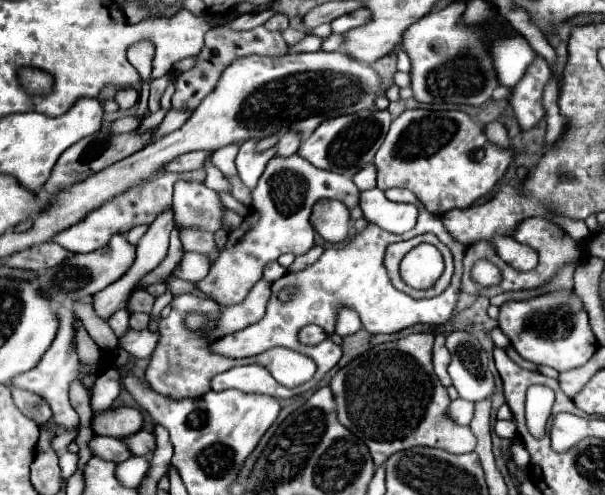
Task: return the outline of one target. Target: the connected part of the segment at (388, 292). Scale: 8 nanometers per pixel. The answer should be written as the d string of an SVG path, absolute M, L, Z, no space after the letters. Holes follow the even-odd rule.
M393 188L393 190L387 190L387 196L389 196L391 200L401 200L401 202L417 204L417 208L419 208L419 218L417 218L417 224L415 224L413 230L409 230L409 232L405 232L405 234L401 234L401 236L395 236L395 234L389 234L389 232L385 232L385 230L381 230L381 228L369 224L369 226L367 226L363 232L359 232L353 240L349 240L349 242L345 242L345 244L341 244L341 246L331 246L331 248L327 248L327 250L323 252L323 256L321 256L313 266L309 266L309 268L305 268L305 270L301 270L301 272L295 272L295 274L285 274L285 276L281 278L281 282L275 282L275 284L271 286L271 292L273 292L273 294L271 294L271 300L269 300L269 304L267 304L267 314L265 314L259 322L255 322L255 324L251 324L251 326L247 326L247 328L243 328L243 330L239 330L239 332L233 332L233 334L229 334L229 336L223 336L221 340L217 340L217 342L213 344L213 350L215 350L215 352L219 352L219 354L223 354L223 356L229 356L229 358L243 358L243 356L249 356L249 354L265 352L265 350L275 348L275 346L285 346L285 348L303 352L303 354L307 354L309 358L313 358L313 362L317 364L315 376L313 376L307 384L303 384L303 386L285 388L285 386L277 384L277 380L269 374L266 368L253 364L235 367L231 370L227 370L227 372L223 372L223 374L219 374L219 376L215 376L213 382L211 382L211 388L213 388L213 390L221 392L221 390L237 388L237 390L247 392L247 394L269 394L269 396L275 396L275 398L293 398L293 396L297 396L297 394L303 394L303 392L315 388L317 382L339 362L341 352L339 352L339 346L337 346L333 340L329 340L329 338L323 340L323 342L319 342L317 346L305 346L305 344L299 342L297 334L299 334L299 330L301 330L305 324L317 324L317 326L321 326L325 332L333 332L333 328L335 328L335 318L337 318L337 308L351 308L351 310L355 310L355 312L359 314L359 318L363 320L363 328L365 328L367 332L371 332L371 334L393 334L393 332L401 332L403 328L409 328L409 326L413 326L413 324L431 324L431 326L439 326L439 324L445 324L445 322L453 316L453 310L455 310L455 306L457 306L457 298L459 298L459 292L461 292L463 256L465 256L465 250L467 250L467 248L465 248L463 244L459 244L457 240L451 238L451 234L443 228L441 218L435 216L435 214L431 214L431 212L427 212L427 210L423 208L423 204L415 198L413 192ZM423 232L435 234L435 236L453 252L453 258L455 258L455 276L453 276L451 288L447 288L447 292L443 292L441 296L431 298L431 300L413 300L411 296L401 294L401 292L391 284L391 280L389 280L389 276L387 276L387 270L385 270L385 266L383 266L383 254L385 254L385 248L387 248L391 242L409 240L409 238L413 238L413 236L417 236L417 234L423 234ZM287 286L293 286L293 288L295 288L295 294L293 294L293 298L291 298L289 302L281 302L281 300L279 300L279 292L281 292L283 288L287 288Z

